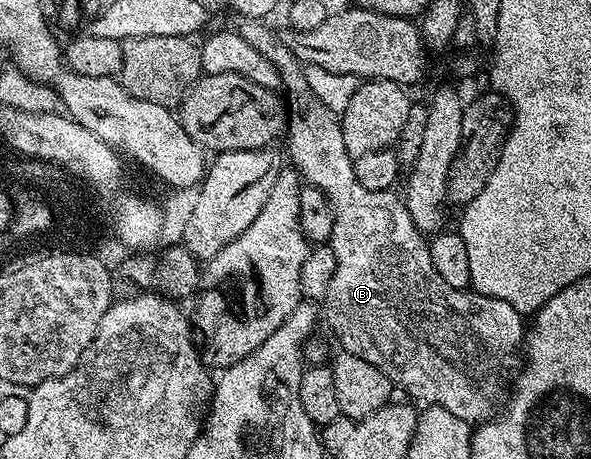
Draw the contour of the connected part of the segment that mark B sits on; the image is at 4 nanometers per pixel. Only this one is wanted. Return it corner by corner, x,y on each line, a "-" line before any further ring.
242,19
239,24
236,27
238,35
244,37
252,49
264,53
278,71
280,87
288,104
288,130
284,143
290,146
293,170
309,186
324,193
334,214
328,246
336,257
336,273
328,284
326,298
321,300
320,311
324,323
338,338
337,346
376,365
397,390
399,387
407,391
411,400
419,399
422,405
443,406
453,416
471,425
491,418
495,414
494,402
506,387
506,371
513,372
520,363
520,352
524,347
523,315
508,305
508,301
481,295
473,289
453,287
436,273
427,236
416,229
405,202
399,196
397,199
393,190
364,189
364,185
356,181
354,160
348,149
344,149
339,116
330,111
317,90
314,92
310,88
310,79
302,72
305,71
303,64
286,48
276,31
274,35
272,28
265,27
267,24
263,20

